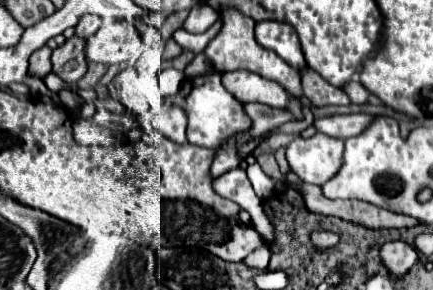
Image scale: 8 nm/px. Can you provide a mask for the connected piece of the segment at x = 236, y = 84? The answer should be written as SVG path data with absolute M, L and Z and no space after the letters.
M245 69L223 73L223 85L239 101L265 103L275 109L285 109L289 103L289 93L285 91L285 87Z

